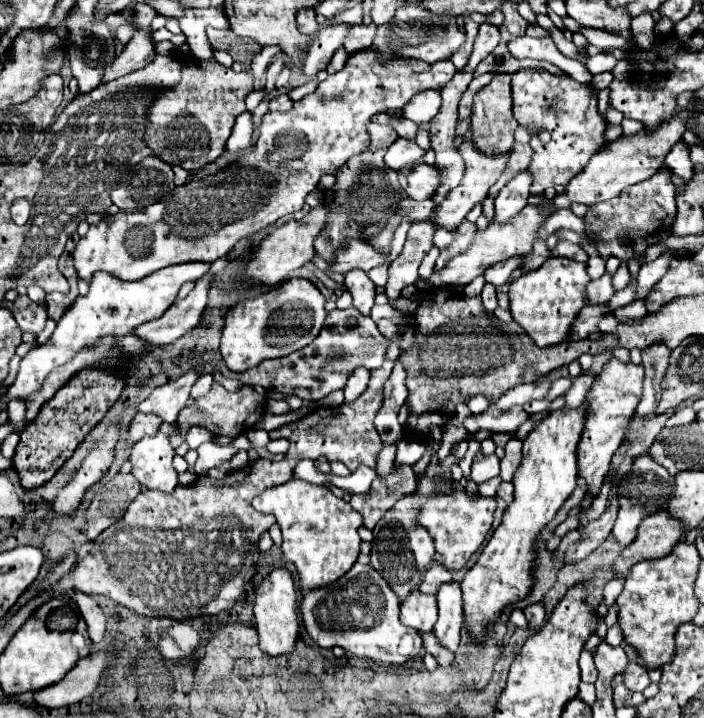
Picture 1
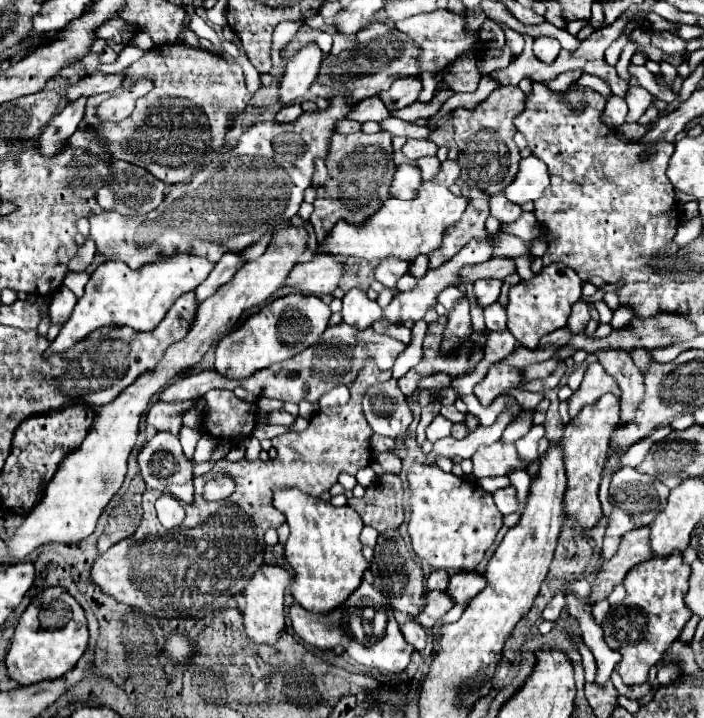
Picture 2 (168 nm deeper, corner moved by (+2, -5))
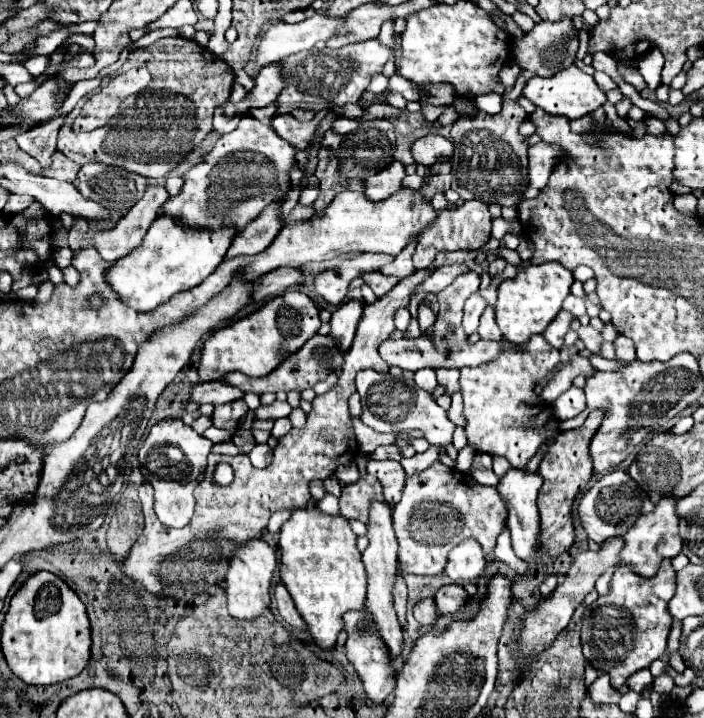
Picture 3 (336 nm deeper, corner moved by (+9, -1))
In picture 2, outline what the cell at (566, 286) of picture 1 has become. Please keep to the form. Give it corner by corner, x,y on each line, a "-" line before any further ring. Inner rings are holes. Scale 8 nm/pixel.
550,264
542,268
542,272
530,280
520,280
516,286
510,288
508,294
508,330
518,340
518,344
534,350
544,334
550,334
558,328
566,326
566,320
570,316
570,308
574,302
578,302
582,296
582,280
570,266

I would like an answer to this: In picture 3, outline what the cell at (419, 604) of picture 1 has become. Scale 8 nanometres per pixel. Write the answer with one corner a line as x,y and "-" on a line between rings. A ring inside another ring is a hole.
447,584
447,586
439,588
439,592
435,594
433,600
435,600
435,608
439,614
451,614
467,600
467,594
461,586

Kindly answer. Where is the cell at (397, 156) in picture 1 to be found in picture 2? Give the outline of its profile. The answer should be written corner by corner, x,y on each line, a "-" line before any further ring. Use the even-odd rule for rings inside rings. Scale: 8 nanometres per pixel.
408,140
402,148
402,154
410,160
418,160
422,156
436,156
438,146
432,140

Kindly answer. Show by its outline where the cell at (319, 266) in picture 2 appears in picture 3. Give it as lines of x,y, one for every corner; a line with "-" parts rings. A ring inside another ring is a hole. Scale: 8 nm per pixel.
279,268
267,272
255,286
253,300
263,300
271,296
281,296
285,290
301,286
305,280
305,274
299,268

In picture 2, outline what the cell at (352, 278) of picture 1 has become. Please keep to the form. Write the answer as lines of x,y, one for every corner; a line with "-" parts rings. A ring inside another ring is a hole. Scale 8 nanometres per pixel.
358,288
350,290
344,298
344,308
342,308
342,322
346,322
348,326
354,326
358,330
370,328
376,320
380,320
383,316
383,309
368,300
368,296
364,292
360,292

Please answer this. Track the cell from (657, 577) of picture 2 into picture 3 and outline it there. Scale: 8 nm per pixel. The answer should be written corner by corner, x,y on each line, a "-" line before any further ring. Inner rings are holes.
669,558
663,560
657,576
653,578
635,574
631,566
619,566
611,580
611,592
607,596
599,596
589,608
589,614
583,616
583,654
597,670
609,674
613,688
621,688
631,674
649,668
653,660
663,656
673,622
667,602
675,594
675,586
677,576

